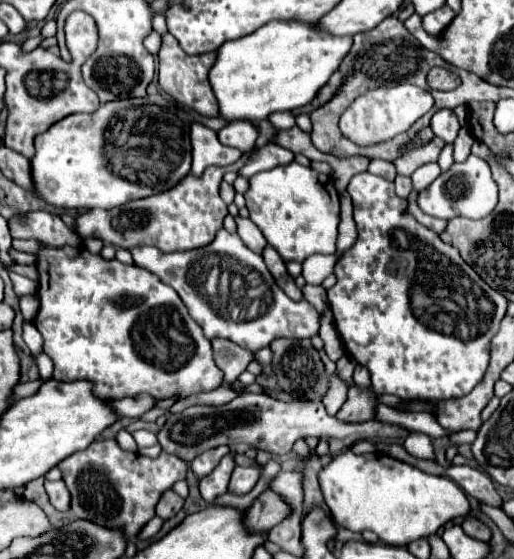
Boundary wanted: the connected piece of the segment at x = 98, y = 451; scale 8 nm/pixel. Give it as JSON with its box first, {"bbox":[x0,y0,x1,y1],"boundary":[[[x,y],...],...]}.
{"bbox":[57,439,187,539],"boundary":[[[115,439],[93,441],[85,451],[73,453],[57,467],[71,493],[71,513],[77,519],[89,519],[97,525],[123,527],[129,539],[135,539],[141,527],[155,517],[155,505],[161,495],[187,475],[187,463],[179,457],[163,451],[155,459],[143,457],[123,451]]]}

